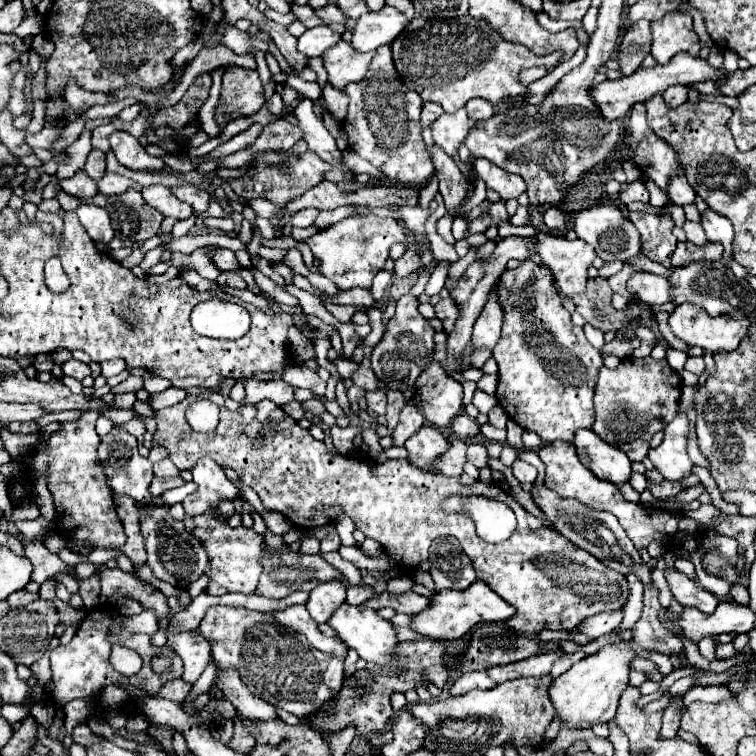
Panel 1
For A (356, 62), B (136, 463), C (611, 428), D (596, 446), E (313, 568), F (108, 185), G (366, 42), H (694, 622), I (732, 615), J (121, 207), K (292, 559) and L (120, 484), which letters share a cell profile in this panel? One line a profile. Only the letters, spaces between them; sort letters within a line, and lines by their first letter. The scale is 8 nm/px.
A
B L
C
D
E K
F
G
H I
J

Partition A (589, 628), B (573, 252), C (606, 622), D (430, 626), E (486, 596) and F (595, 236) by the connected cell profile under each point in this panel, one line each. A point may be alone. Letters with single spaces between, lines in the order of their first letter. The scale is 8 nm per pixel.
A C
B
D E
F

